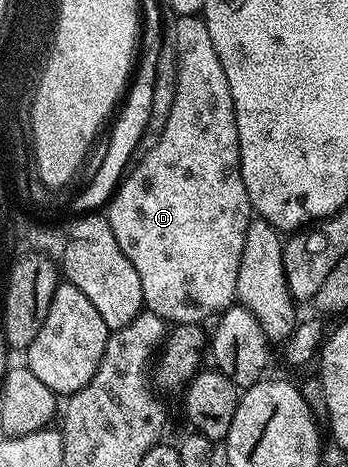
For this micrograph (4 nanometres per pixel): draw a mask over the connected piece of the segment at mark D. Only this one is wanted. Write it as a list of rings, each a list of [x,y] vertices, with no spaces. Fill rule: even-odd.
[[[181,16],[177,21],[177,87],[175,88],[175,104],[171,104],[171,116],[167,116],[167,128],[163,128],[163,136],[154,146],[148,147],[141,158],[141,163],[124,175],[116,193],[107,203],[107,217],[111,224],[111,232],[115,232],[115,240],[119,240],[119,248],[123,248],[123,256],[131,260],[135,272],[139,272],[139,284],[143,284],[144,309],[152,311],[169,324],[201,324],[204,318],[216,319],[223,311],[234,305],[239,280],[239,260],[243,256],[243,240],[247,236],[247,228],[251,221],[251,207],[247,188],[241,175],[241,157],[239,156],[239,136],[235,124],[235,112],[231,100],[231,88],[227,88],[227,75],[223,72],[223,64],[219,64],[219,56],[215,56],[215,44],[211,44],[211,32],[207,32],[207,24],[201,16]]]

